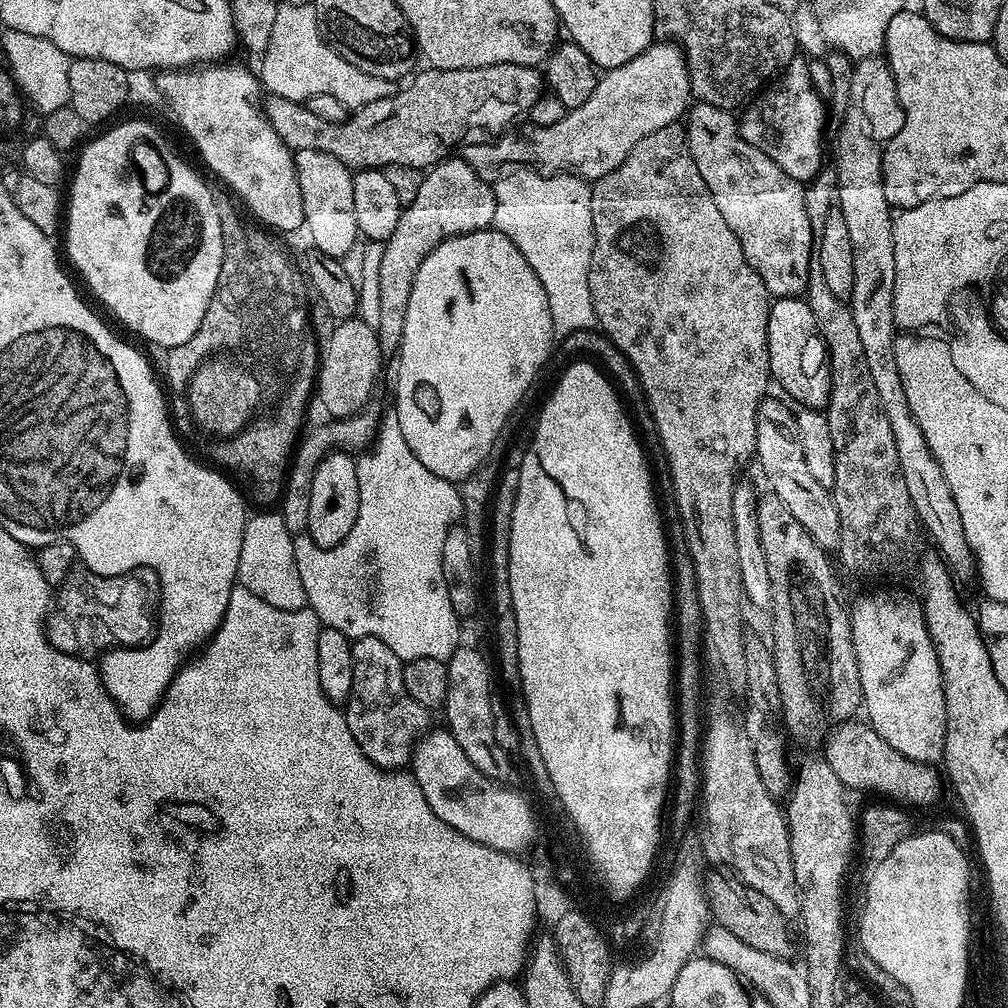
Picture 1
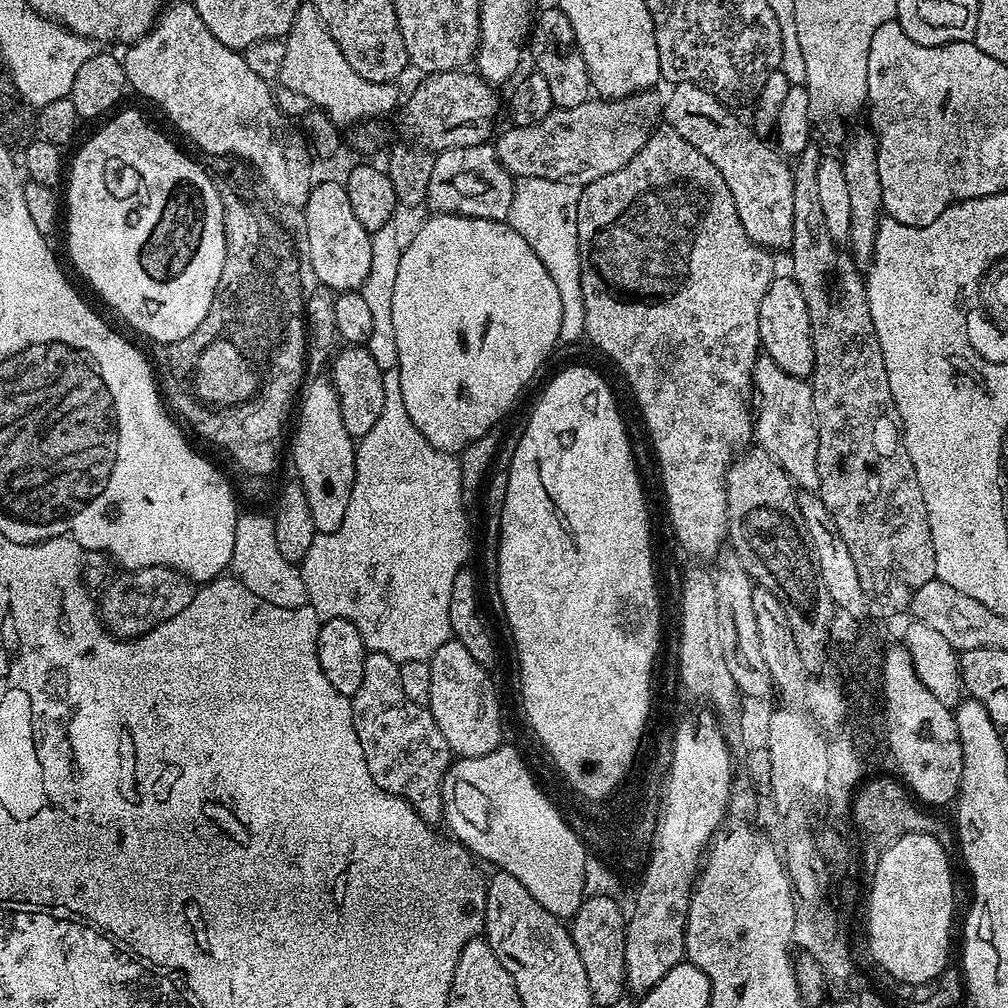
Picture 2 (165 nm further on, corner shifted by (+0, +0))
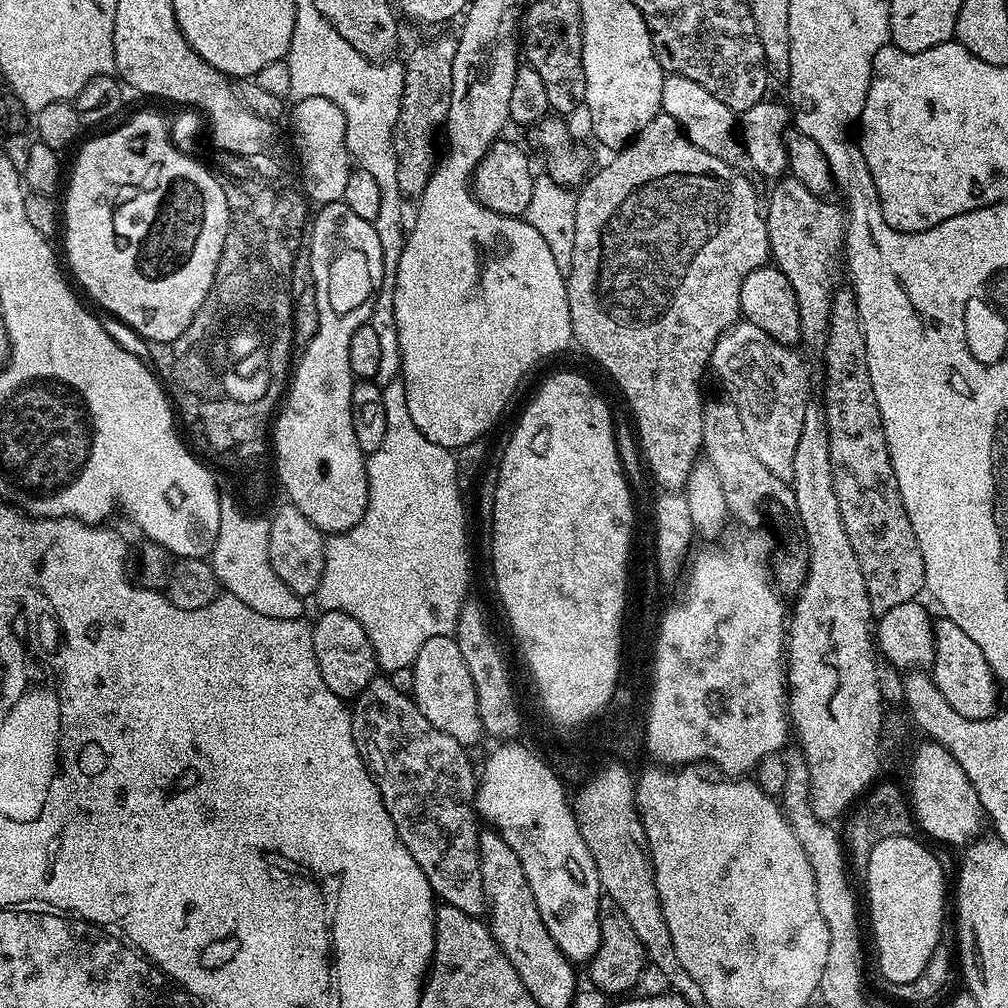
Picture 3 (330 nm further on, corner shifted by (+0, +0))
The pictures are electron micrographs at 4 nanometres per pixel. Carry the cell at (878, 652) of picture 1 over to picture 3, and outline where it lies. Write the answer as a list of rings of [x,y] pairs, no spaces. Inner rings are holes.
[[[935,742],[924,743],[926,744],[918,750],[916,748],[910,756],[910,766],[912,764],[910,807],[914,813],[915,823],[926,835],[933,836],[944,844],[967,845],[973,838],[981,835],[980,823],[985,823],[986,820],[978,794],[970,778],[966,778],[966,770],[958,766],[950,750]]]

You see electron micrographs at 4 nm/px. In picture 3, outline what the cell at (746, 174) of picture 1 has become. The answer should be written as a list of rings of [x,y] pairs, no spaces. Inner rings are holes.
[[[668,74],[662,82],[660,106],[662,111],[670,114],[670,118],[680,123],[681,130],[694,146],[722,158],[722,162],[727,164],[740,166],[745,163],[744,145],[734,131],[738,124],[737,113],[732,112],[726,102],[718,102],[710,90],[702,90],[702,86],[698,86],[698,82],[690,82],[690,78]]]

